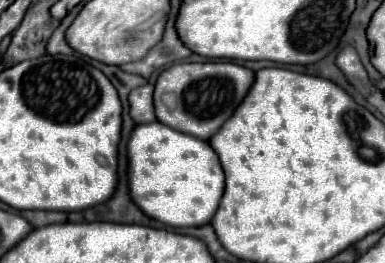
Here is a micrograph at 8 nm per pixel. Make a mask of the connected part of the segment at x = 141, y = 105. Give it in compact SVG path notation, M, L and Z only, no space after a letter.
M144 84L134 88L128 94L128 102L130 102L130 116L136 124L144 124L144 122L154 122L154 102L152 102L152 84Z

